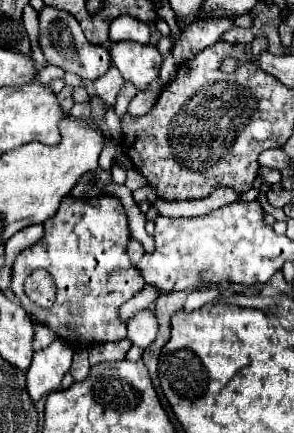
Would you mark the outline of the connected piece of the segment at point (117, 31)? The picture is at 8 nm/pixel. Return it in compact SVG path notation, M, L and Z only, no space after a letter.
M118 16L110 24L110 40L134 40L140 44L150 44L150 26L130 16Z

